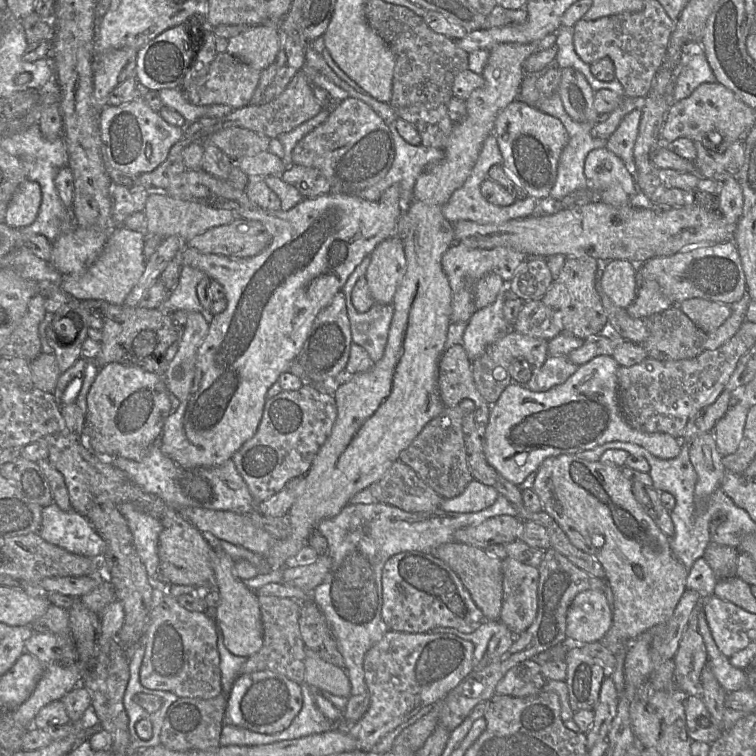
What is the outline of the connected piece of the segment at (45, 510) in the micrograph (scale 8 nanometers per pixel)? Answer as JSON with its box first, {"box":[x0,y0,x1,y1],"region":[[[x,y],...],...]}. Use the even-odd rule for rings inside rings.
{"box":[38,502,106,556],"region":[[[54,502],[42,507],[41,515],[38,534],[46,542],[74,554],[104,556],[106,542],[84,515],[73,509],[64,511]]]}

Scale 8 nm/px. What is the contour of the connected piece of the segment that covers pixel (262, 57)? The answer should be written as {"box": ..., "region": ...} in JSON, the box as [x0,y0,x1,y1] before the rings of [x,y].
{"box":[227,24,279,71],"region":[[[259,24],[248,26],[246,30],[228,39],[227,53],[240,59],[252,68],[263,71],[272,63],[275,63],[279,52],[279,35],[277,26]]]}

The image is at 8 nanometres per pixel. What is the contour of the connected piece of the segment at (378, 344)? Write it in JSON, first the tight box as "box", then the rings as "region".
{"box":[343,256,394,363],"region":[[[367,256],[348,277],[343,287],[348,317],[351,323],[352,340],[361,345],[376,363],[384,354],[388,341],[390,326],[394,314],[393,304],[375,303],[367,312],[359,312],[352,300],[352,292],[356,282],[366,276],[370,264]]]}

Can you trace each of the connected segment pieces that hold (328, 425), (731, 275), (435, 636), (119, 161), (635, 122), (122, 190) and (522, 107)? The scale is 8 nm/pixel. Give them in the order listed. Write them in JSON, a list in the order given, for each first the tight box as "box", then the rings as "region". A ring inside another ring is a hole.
[{"box":[231,382,336,503],"region":[[[305,382],[298,390],[282,390],[266,399],[255,434],[231,457],[255,503],[270,498],[289,480],[307,473],[330,435],[336,417],[332,388],[320,388]]]},{"box":[637,240,747,306],"region":[[[733,240],[651,258],[637,266],[643,277],[655,280],[665,296],[676,306],[690,298],[703,298],[730,305],[747,292],[742,262]]]},{"box":[340,630,475,752],"region":[[[389,630],[365,653],[364,678],[370,695],[370,706],[357,723],[340,728],[347,730],[357,743],[357,750],[370,752],[378,741],[403,722],[413,717],[421,708],[442,701],[473,670],[475,646],[451,633],[408,633]]]},{"box":[99,88,184,177],"region":[[[141,88],[141,94],[132,102],[121,106],[107,105],[105,108],[103,108],[99,113],[99,127],[100,127],[101,140],[103,143],[103,161],[106,166],[106,170],[107,170],[107,166],[110,166],[115,170],[121,171],[124,174],[127,174],[129,176],[134,176],[134,177],[138,177],[144,173],[152,172],[156,168],[158,168],[168,157],[170,149],[183,137],[183,132],[184,132],[184,128],[170,125],[169,123],[167,123],[165,120],[162,119],[159,113],[154,112],[147,105],[147,103],[144,100],[144,97],[142,96],[142,88]]]},{"box":[606,109,642,164],"region":[[[639,109],[627,114],[606,142],[608,150],[617,155],[624,164],[634,163],[634,146],[641,118],[642,112]]]},{"box":[111,184,149,227],"region":[[[111,184],[112,218],[115,227],[122,226],[125,218],[134,212],[145,214],[149,192],[143,187]]]},{"box":[493,99,569,200],"region":[[[516,99],[496,117],[493,134],[503,156],[503,165],[531,197],[550,200],[560,155],[569,141],[563,123],[549,114]]]}]

